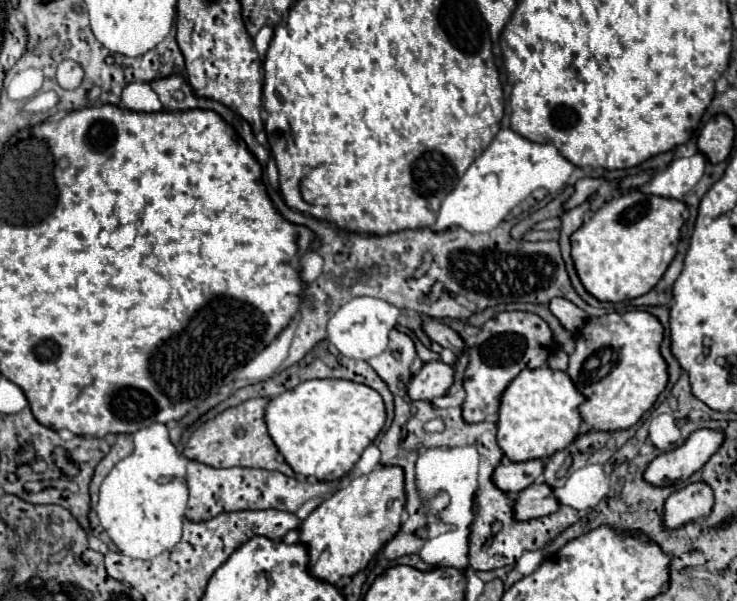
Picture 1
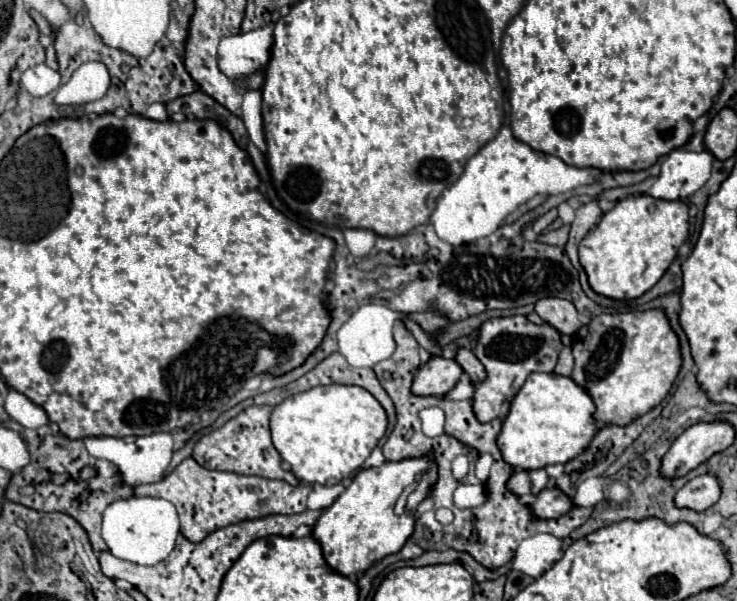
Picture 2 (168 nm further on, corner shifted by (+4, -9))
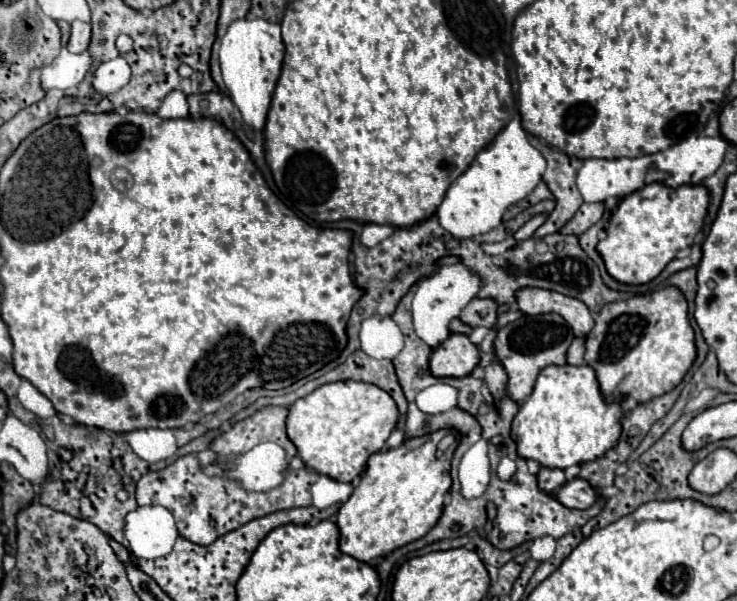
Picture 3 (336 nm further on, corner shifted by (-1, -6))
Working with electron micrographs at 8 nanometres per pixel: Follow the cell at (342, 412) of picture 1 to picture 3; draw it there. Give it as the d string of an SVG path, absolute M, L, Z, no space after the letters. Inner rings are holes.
M336 381L314 389L288 409L286 433L298 449L306 467L336 481L350 483L366 467L372 453L378 453L398 421L394 399L372 383Z

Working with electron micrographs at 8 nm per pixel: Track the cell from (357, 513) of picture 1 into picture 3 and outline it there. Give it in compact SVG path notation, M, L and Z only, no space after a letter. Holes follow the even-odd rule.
M448 431L408 439L396 449L382 449L368 459L368 465L350 499L340 507L336 525L340 529L340 551L368 563L424 537L442 513L444 495L450 489L450 461L436 457L438 441Z

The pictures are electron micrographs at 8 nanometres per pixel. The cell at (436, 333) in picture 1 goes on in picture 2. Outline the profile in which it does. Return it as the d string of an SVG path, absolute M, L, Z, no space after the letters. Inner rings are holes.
M461 348L459 352L457 352L457 356L455 356L455 360L461 364L461 368L471 376L471 380L473 380L473 384L479 384L479 382L483 382L485 380L485 366L477 360L477 356L471 352L471 350L467 350L467 348Z

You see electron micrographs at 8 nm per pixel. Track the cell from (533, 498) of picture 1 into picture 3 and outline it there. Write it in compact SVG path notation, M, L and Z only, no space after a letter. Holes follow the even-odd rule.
M572 479L554 493L558 503L568 509L588 509L596 501L596 491L584 479Z

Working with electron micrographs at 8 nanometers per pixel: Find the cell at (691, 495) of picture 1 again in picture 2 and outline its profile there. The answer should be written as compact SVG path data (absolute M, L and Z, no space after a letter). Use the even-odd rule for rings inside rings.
M701 474L689 480L677 494L675 504L679 508L693 508L697 512L711 508L721 496L721 486L715 474Z

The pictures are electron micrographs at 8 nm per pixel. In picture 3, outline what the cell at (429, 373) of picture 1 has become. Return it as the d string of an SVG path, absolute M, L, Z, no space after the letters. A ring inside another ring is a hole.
M450 335L430 355L430 375L466 377L480 363L478 347L466 335Z

